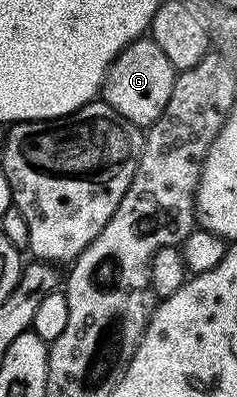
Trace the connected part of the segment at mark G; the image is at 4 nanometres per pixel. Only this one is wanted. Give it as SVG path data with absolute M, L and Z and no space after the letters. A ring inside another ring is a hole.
M142 36L137 41L131 41L112 61L102 86L103 100L114 107L122 119L147 127L166 111L166 99L170 99L170 91L174 91L177 72L170 59L166 59L162 47L158 47L151 36Z

